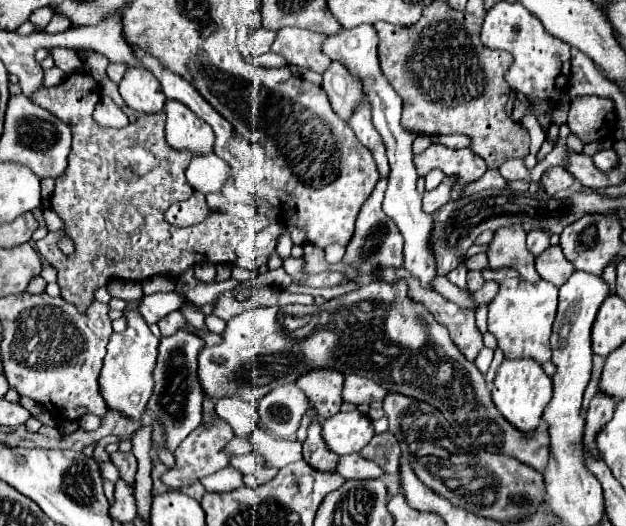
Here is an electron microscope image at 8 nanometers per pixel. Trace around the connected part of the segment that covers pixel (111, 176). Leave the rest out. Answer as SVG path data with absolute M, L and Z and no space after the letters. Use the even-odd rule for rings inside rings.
M76 71L62 83L44 87L32 97L36 105L66 121L74 137L68 155L68 169L60 179L56 179L52 205L64 219L64 233L72 237L76 251L64 255L56 247L60 233L48 233L44 239L36 241L36 249L52 267L58 269L62 297L74 303L80 311L86 311L94 291L104 287L112 277L126 281L144 281L154 275L178 277L188 267L202 261L234 262L236 245L244 235L244 223L238 217L234 217L234 231L228 229L228 223L218 223L216 227L216 221L192 227L170 225L164 217L166 209L194 193L184 177L194 155L190 151L178 151L166 143L164 113L142 117L122 129L98 125L92 117L98 103L98 91L100 87L90 73ZM124 149L150 151L158 159L158 165L144 169L144 161L138 161L138 157L124 157Z

